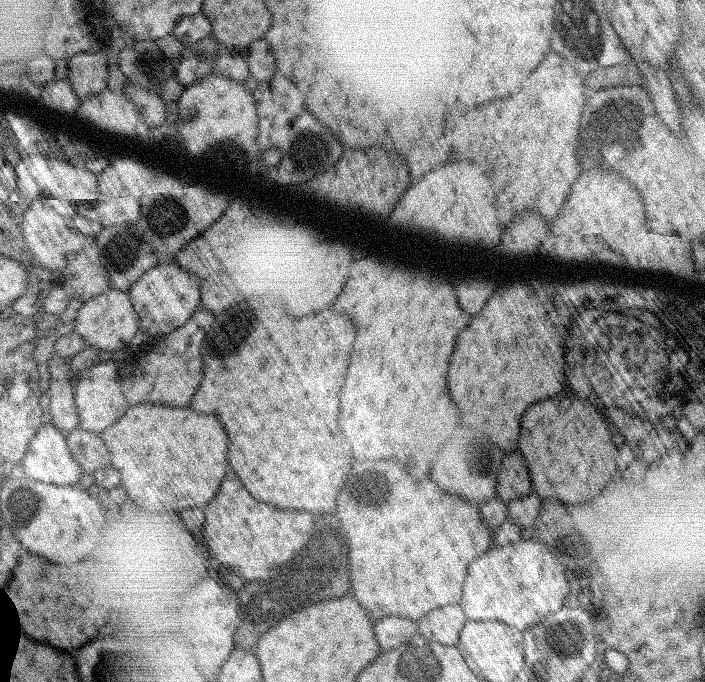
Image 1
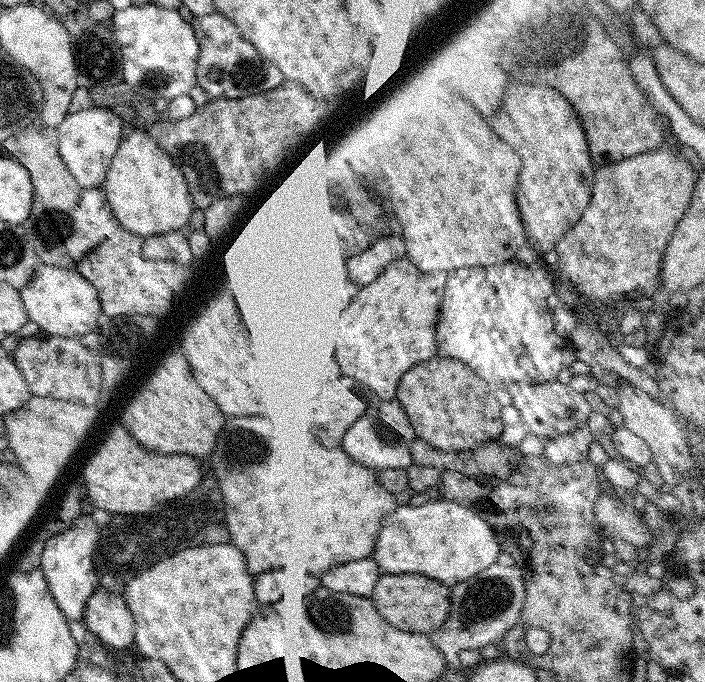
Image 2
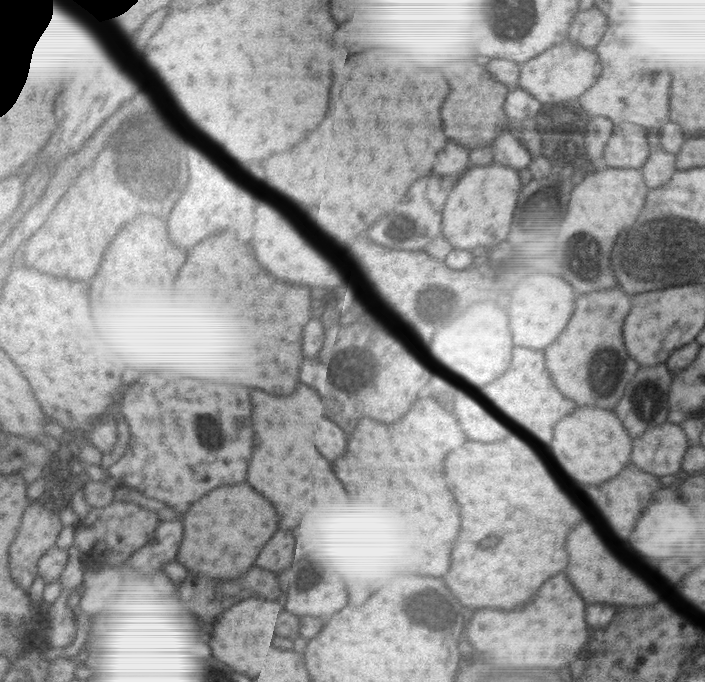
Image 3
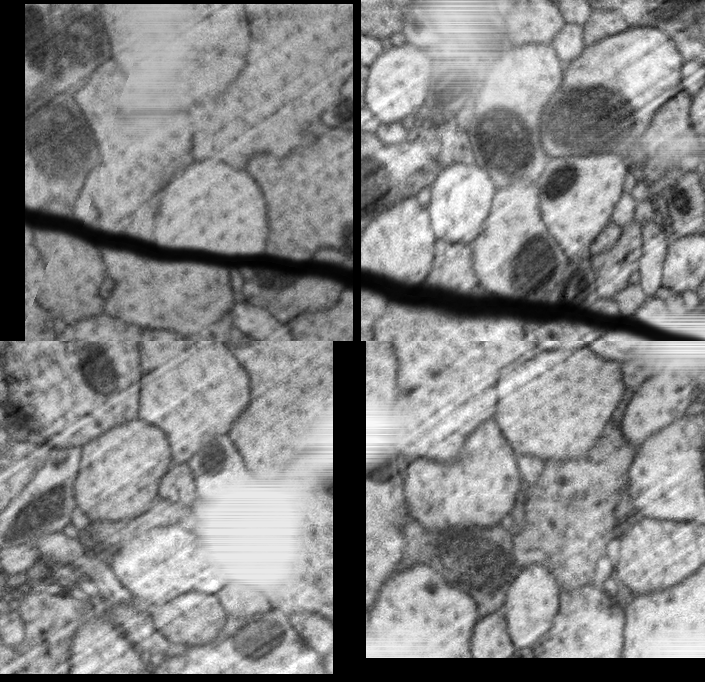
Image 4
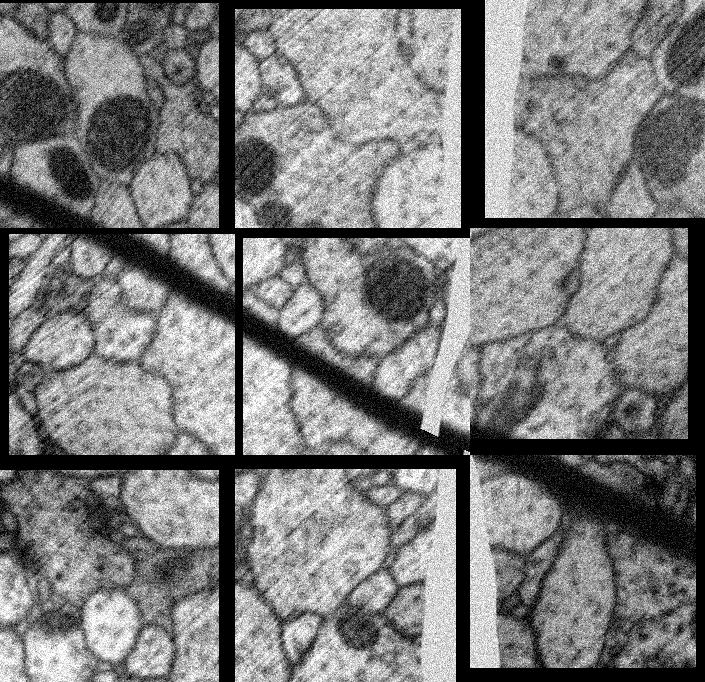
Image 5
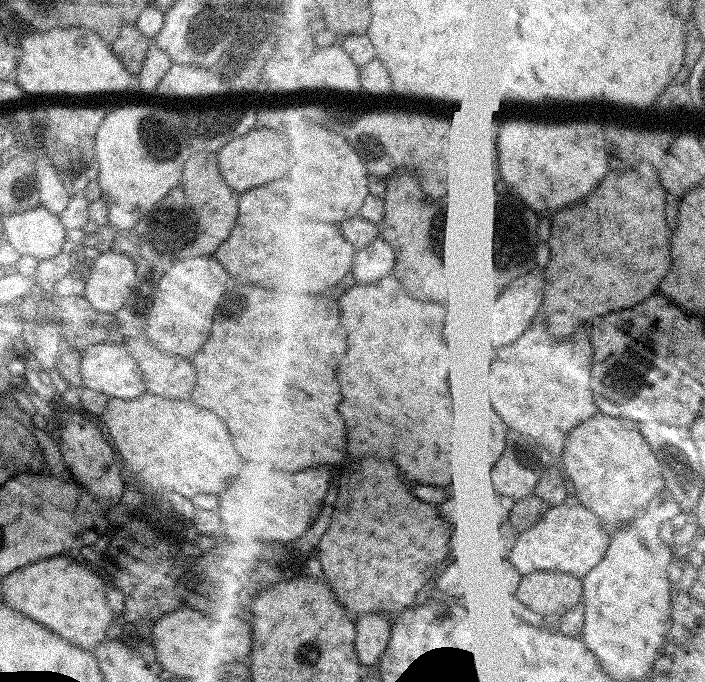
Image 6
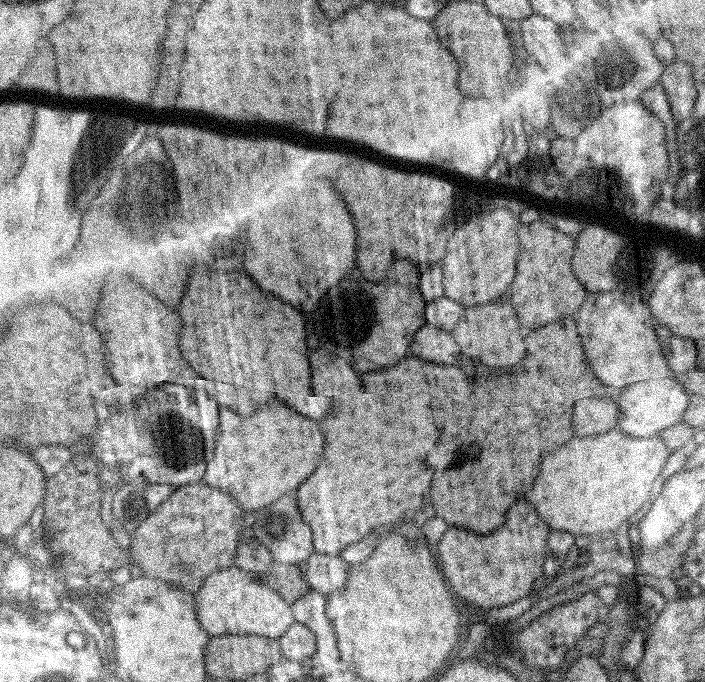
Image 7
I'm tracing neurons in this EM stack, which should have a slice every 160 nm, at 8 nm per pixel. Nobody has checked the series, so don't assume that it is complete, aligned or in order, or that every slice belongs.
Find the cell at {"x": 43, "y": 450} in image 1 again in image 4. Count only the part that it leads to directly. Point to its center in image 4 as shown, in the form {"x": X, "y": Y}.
{"x": 660, "y": 400}

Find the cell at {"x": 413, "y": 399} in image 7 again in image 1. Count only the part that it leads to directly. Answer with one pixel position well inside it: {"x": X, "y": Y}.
{"x": 395, "y": 391}

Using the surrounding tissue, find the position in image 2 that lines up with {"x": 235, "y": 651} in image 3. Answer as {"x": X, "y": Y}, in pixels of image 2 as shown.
{"x": 472, "y": 561}

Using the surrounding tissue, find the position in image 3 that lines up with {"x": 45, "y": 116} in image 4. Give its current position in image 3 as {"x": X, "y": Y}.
{"x": 144, "y": 150}

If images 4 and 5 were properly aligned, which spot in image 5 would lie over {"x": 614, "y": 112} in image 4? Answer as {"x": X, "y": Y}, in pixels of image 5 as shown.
{"x": 20, "y": 97}

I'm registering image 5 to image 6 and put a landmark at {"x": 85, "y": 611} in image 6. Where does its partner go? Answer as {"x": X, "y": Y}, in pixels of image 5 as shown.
{"x": 10, "y": 603}

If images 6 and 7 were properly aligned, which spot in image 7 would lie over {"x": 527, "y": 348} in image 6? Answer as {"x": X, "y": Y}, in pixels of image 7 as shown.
{"x": 278, "y": 409}

